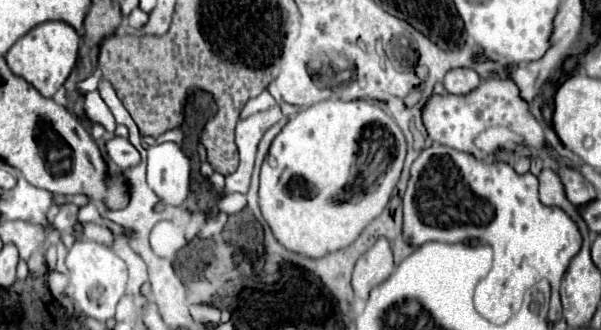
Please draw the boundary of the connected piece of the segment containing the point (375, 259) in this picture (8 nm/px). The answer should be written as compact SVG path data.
M378 238L378 242L360 256L352 274L352 288L356 298L366 300L376 284L382 284L394 272L394 256L390 242Z

